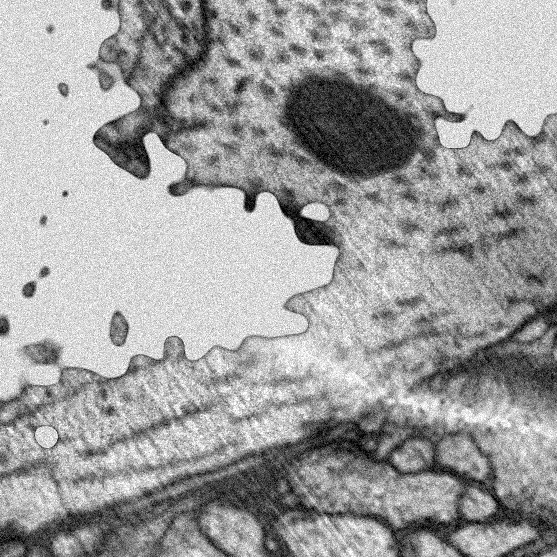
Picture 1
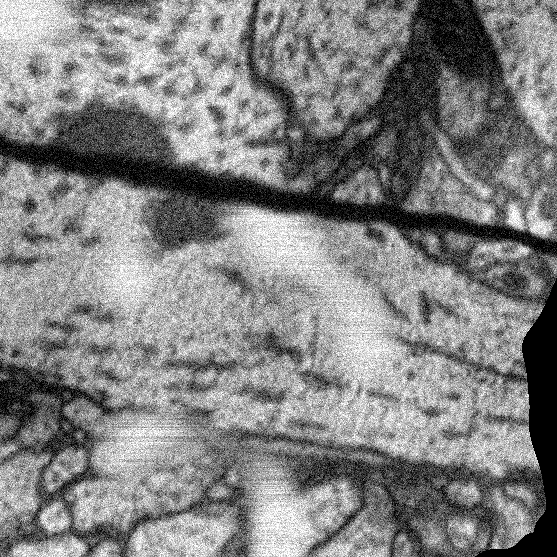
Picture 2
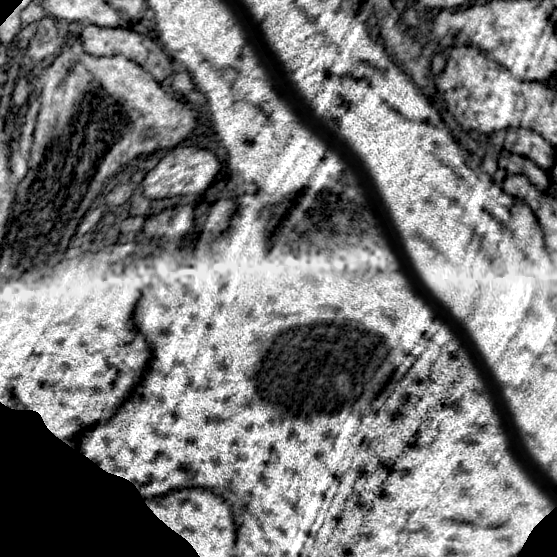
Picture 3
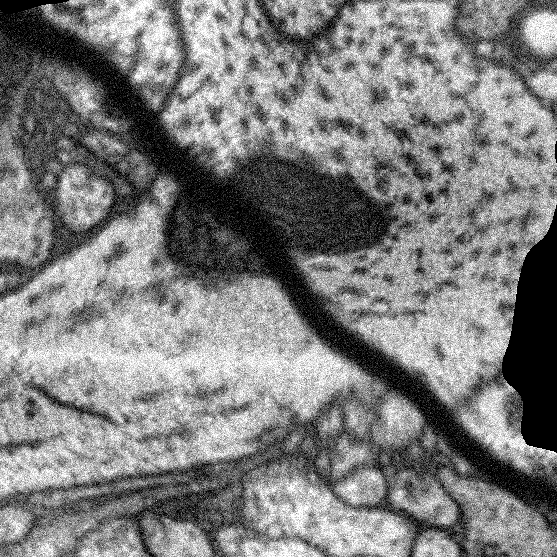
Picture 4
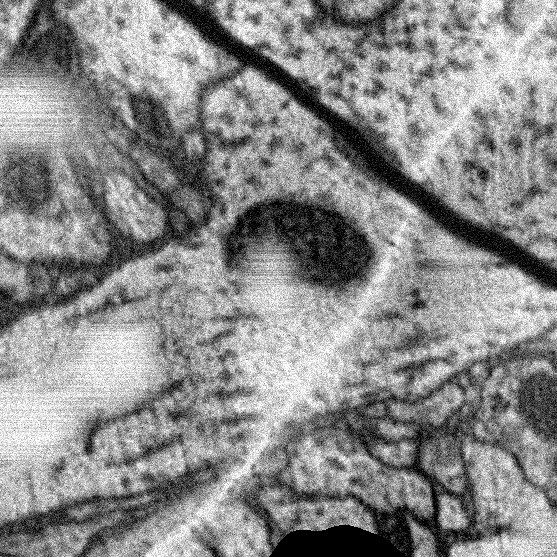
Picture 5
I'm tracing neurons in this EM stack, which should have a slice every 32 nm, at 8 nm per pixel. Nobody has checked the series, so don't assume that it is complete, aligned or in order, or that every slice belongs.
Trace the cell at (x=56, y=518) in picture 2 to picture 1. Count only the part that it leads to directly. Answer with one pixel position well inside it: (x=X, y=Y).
(x=476, y=505)

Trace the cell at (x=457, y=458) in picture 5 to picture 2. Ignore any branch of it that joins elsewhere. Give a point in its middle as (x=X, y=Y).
(x=70, y=462)

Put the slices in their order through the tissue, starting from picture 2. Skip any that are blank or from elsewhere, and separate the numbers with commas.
2, 1, 4, 5, 3

